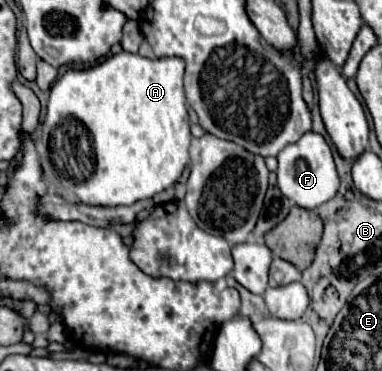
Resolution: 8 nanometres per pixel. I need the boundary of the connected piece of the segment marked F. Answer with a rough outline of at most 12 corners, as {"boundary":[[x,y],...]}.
{"boundary":[[314,131],[280,151],[278,187],[318,209],[340,177],[326,139]]}

